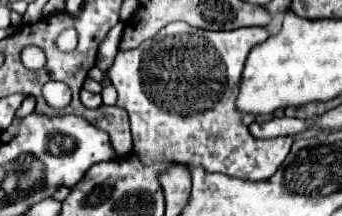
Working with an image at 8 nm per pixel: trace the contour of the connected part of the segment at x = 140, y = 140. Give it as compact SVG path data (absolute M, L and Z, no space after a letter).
M169 23L155 37L143 41L137 49L119 51L109 71L113 87L119 93L117 105L129 113L133 133L133 153L143 165L169 161L187 167L203 167L207 173L223 173L229 177L265 181L285 161L293 139L255 139L241 123L241 113L235 109L239 81L249 51L269 37L265 27L241 27L233 31L205 31L187 23Z

